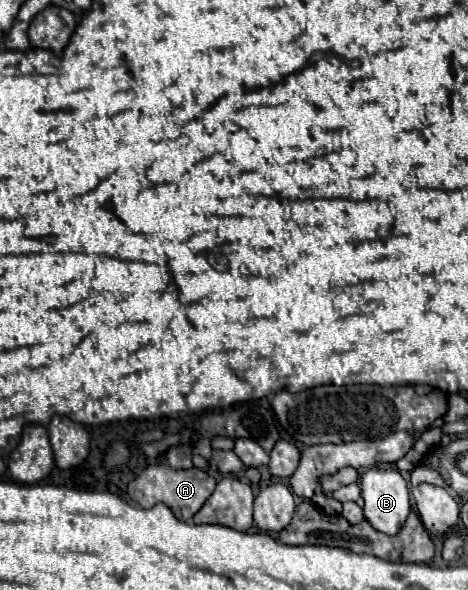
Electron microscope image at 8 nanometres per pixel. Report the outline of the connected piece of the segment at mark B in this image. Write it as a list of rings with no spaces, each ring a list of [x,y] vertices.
[[[368,470],[360,478],[364,516],[384,534],[398,534],[410,514],[406,480],[398,470]]]

